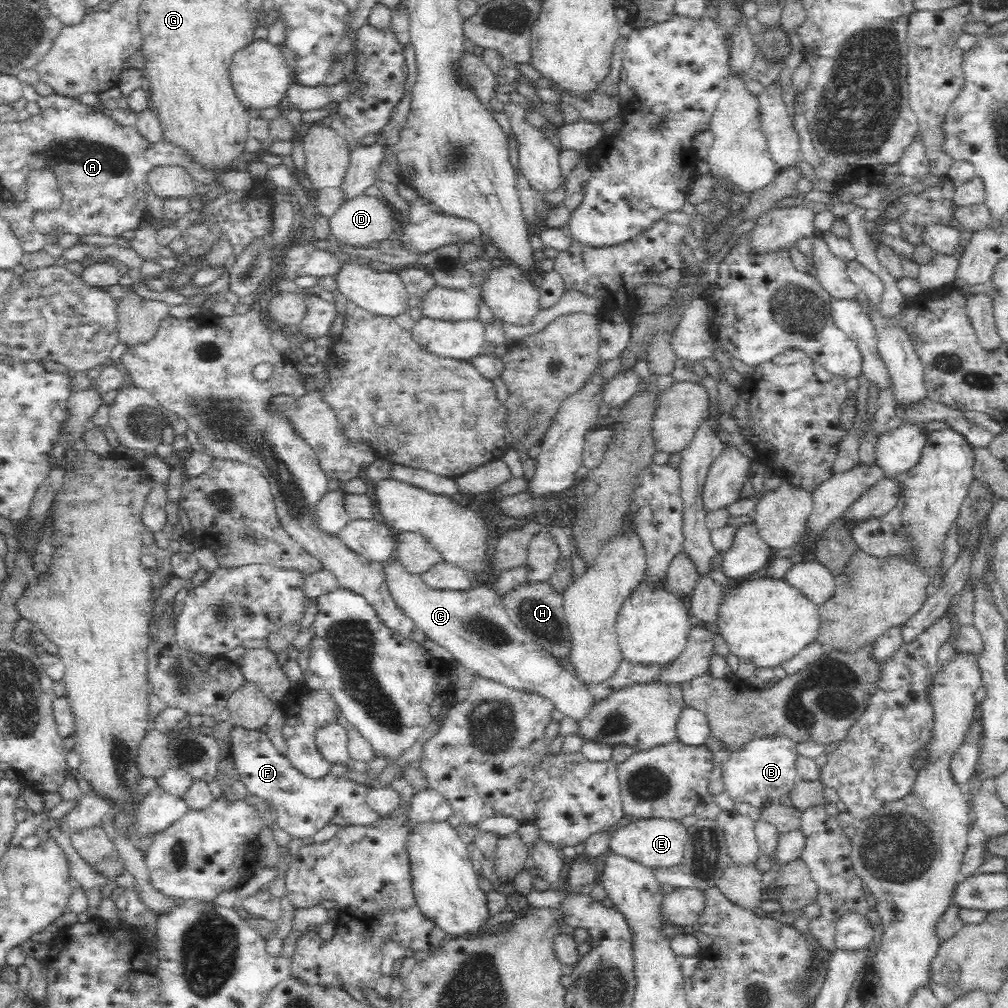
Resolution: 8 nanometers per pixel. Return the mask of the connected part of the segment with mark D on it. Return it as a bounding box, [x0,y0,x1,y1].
[328,194,394,248]

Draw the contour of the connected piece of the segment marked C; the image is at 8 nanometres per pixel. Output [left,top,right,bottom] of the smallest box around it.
[380,556,593,720]

